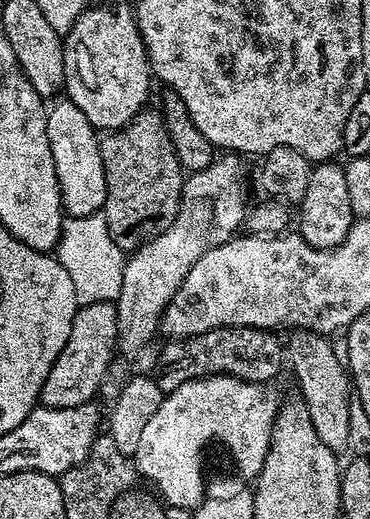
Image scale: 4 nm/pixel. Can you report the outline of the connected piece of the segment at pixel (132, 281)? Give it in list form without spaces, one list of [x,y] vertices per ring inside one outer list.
[[[225,153],[214,158],[213,164],[207,169],[192,172],[186,178],[181,190],[181,204],[175,221],[163,233],[148,239],[126,258],[123,269],[123,289],[119,289],[119,297],[115,300],[117,308],[117,351],[125,355],[137,355],[158,334],[161,326],[161,315],[167,309],[171,297],[183,285],[183,277],[191,273],[191,265],[203,257],[211,249],[223,245],[234,238],[242,230],[247,219],[245,207],[245,163],[246,160],[236,153]]]

